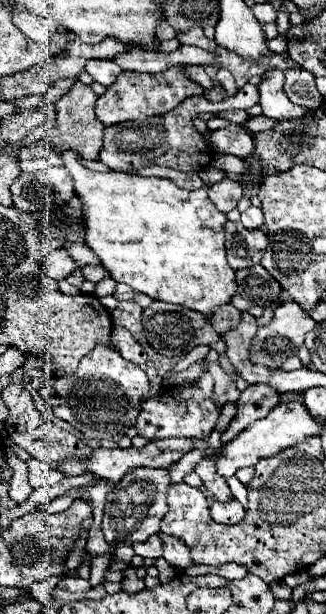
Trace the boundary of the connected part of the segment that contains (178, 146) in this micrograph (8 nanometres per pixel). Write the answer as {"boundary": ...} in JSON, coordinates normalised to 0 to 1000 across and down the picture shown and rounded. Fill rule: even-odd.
{"boundary":[[[586,156],[555,166],[537,179],[500,186],[494,192],[451,192],[445,199],[383,199],[353,202],[322,212],[316,241],[304,261],[347,277],[414,277],[433,270],[512,270],[555,280],[604,280],[647,264],[653,244],[623,231],[604,215],[592,192],[598,182],[647,182],[647,166],[629,156]]]}

